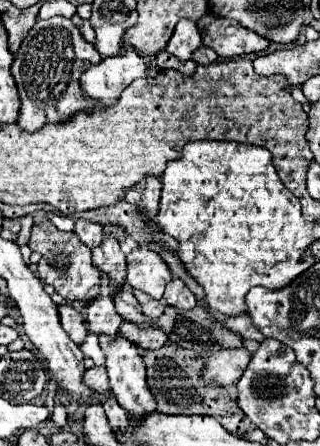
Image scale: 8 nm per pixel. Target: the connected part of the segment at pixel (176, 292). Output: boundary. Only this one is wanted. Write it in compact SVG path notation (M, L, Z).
M174 277L168 285L166 285L166 293L164 293L164 301L168 305L174 305L178 309L192 309L196 305L196 297L194 293L184 285L184 281L180 281L178 277Z

